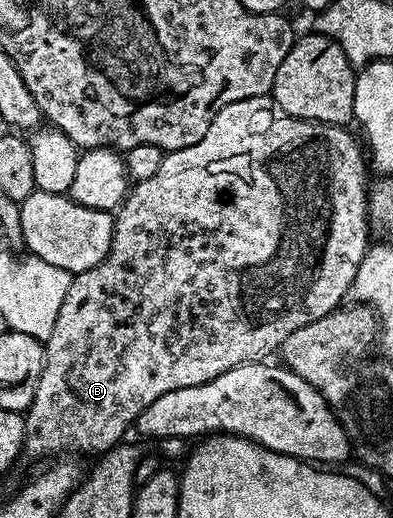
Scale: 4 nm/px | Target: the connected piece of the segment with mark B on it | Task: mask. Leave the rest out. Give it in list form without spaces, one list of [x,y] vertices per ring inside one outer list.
[[[270,94],[232,102],[224,106],[216,118],[212,118],[212,126],[208,126],[208,134],[204,134],[200,142],[175,152],[166,152],[160,162],[160,170],[156,170],[152,178],[137,181],[129,189],[114,216],[109,254],[92,266],[92,270],[84,270],[73,277],[68,294],[60,302],[52,336],[44,343],[46,361],[40,374],[40,386],[36,386],[36,398],[32,398],[32,406],[24,414],[24,452],[27,457],[58,458],[63,454],[78,454],[74,452],[109,452],[125,437],[122,435],[132,428],[140,413],[160,398],[160,394],[172,394],[172,390],[184,390],[184,386],[200,386],[236,366],[273,357],[270,355],[281,349],[288,334],[300,330],[300,326],[308,326],[308,322],[324,318],[345,301],[342,299],[347,299],[356,270],[360,270],[360,262],[365,258],[372,240],[366,180],[368,160],[350,130],[341,124],[321,124],[289,116],[280,110]]]

